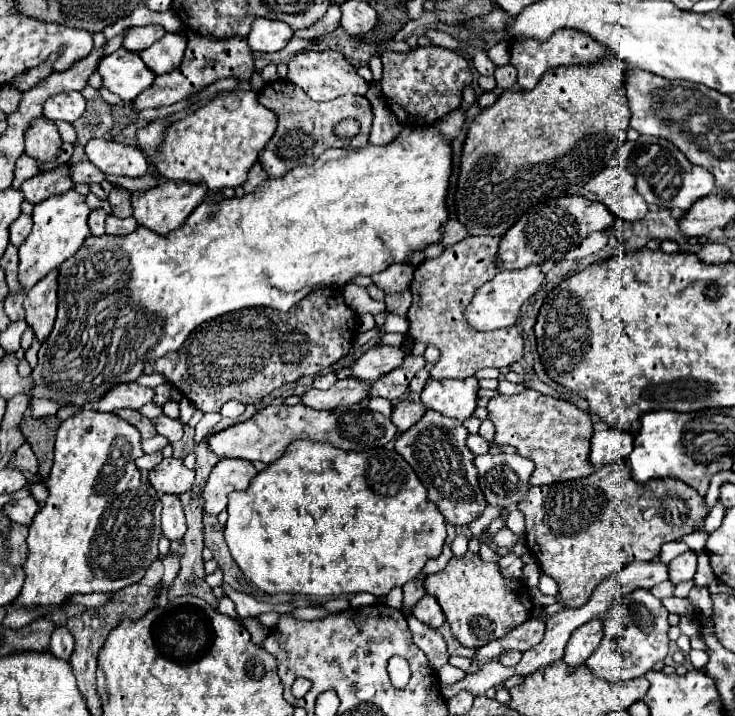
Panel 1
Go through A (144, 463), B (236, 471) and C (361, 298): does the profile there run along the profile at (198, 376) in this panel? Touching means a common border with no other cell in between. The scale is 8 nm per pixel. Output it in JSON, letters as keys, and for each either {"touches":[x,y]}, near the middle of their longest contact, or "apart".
{"A":"apart","B":"apart","C":{"touches":[346,302]}}

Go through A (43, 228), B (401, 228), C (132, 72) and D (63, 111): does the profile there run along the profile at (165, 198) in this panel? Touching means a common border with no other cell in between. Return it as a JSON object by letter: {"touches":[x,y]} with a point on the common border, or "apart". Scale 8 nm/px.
{"A":"apart","B":{"touches":[172,229]},"C":"apart","D":"apart"}

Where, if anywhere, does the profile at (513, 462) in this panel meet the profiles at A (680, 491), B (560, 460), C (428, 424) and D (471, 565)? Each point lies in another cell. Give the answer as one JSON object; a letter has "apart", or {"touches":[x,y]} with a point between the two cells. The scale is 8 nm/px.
{"A":{"touches":[525,496]},"B":{"touches":[531,461]},"C":{"touches":[478,481]},"D":"apart"}

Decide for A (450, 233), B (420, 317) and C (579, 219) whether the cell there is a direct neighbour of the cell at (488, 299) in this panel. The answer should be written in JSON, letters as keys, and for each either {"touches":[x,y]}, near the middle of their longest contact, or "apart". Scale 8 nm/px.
{"A":"apart","B":{"touches":[471,300]},"C":{"touches":[520,268]}}

